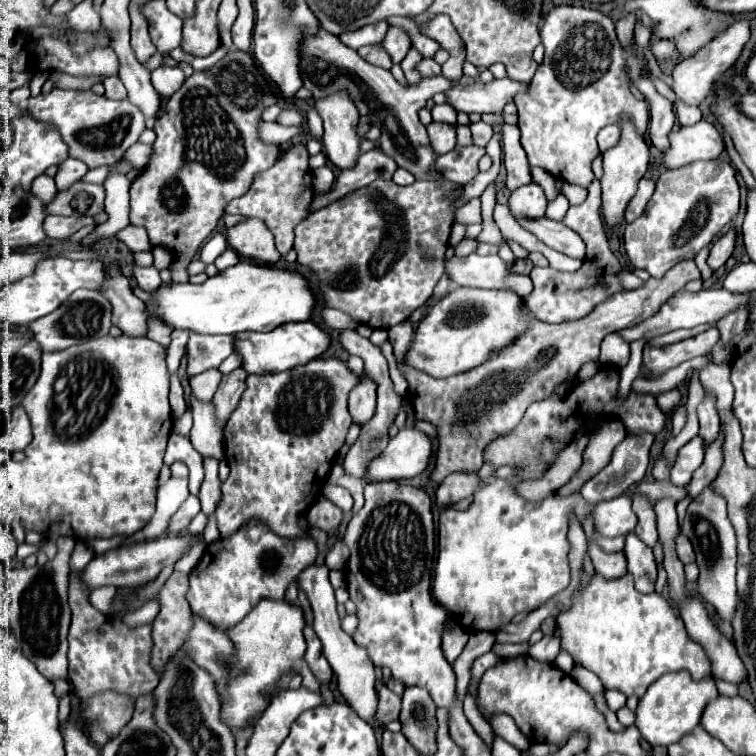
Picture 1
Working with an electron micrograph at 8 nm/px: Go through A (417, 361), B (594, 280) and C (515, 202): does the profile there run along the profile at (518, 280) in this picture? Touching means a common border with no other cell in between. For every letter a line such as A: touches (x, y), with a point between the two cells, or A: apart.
A: touches (488, 289)
B: touches (532, 287)
C: apart

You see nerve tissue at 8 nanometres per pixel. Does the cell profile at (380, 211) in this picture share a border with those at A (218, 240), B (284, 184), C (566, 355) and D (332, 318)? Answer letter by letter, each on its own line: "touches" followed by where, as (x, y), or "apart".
A: apart
B: touches (294, 229)
C: touches (397, 324)
D: touches (344, 313)

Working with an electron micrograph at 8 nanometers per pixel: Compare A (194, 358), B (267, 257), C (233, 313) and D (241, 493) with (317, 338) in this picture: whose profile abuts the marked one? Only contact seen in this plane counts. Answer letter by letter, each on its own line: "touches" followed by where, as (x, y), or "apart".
A: touches (233, 343)
B: apart
C: touches (272, 329)
D: touches (286, 369)

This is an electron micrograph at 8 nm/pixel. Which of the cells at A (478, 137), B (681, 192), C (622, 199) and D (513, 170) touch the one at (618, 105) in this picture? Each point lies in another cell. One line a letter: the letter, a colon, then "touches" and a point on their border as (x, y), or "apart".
A: apart
B: apart
C: touches (633, 125)
D: touches (523, 147)

